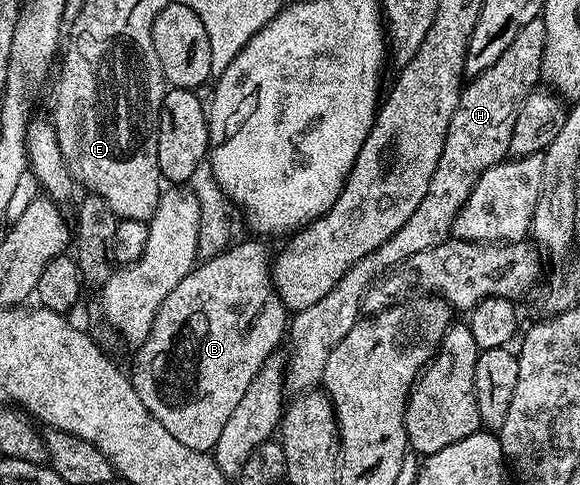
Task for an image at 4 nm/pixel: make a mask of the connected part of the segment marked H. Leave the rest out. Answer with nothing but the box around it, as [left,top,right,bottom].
[286,16,546,395]

